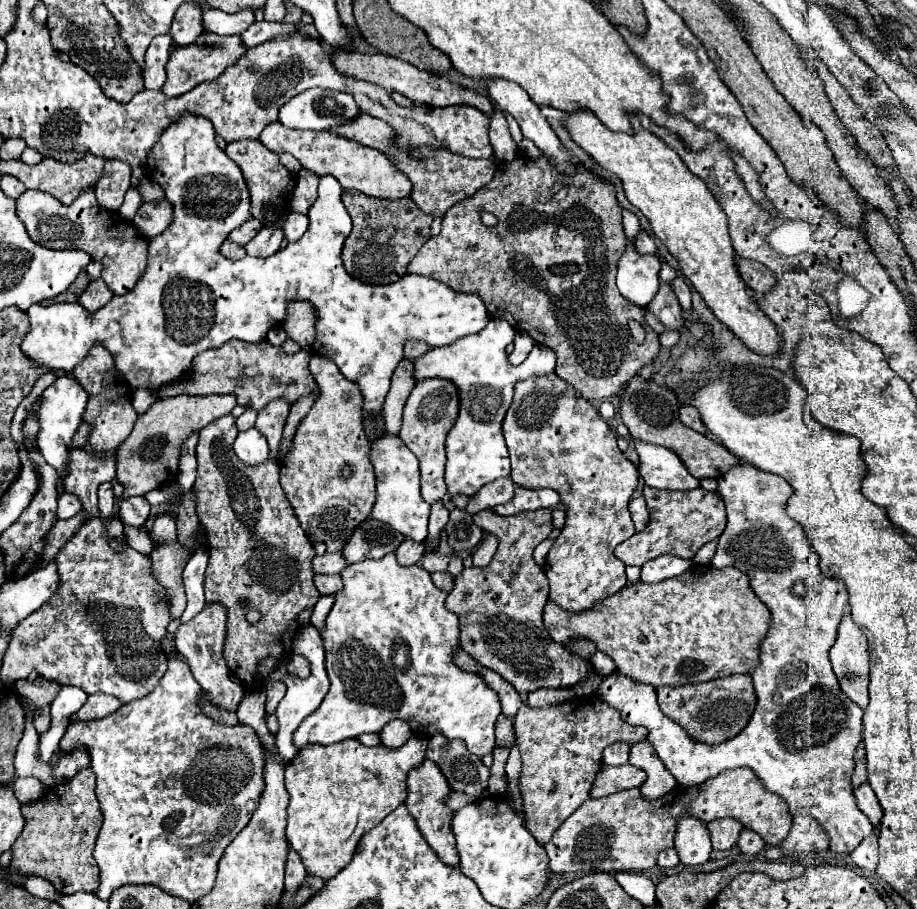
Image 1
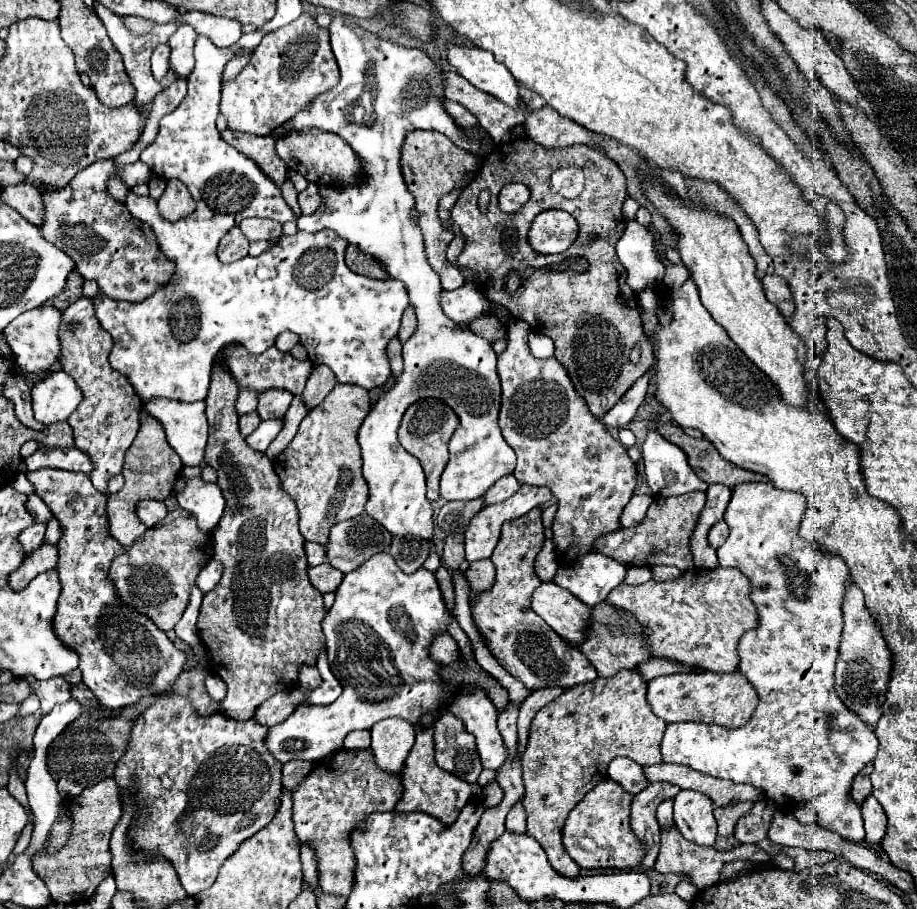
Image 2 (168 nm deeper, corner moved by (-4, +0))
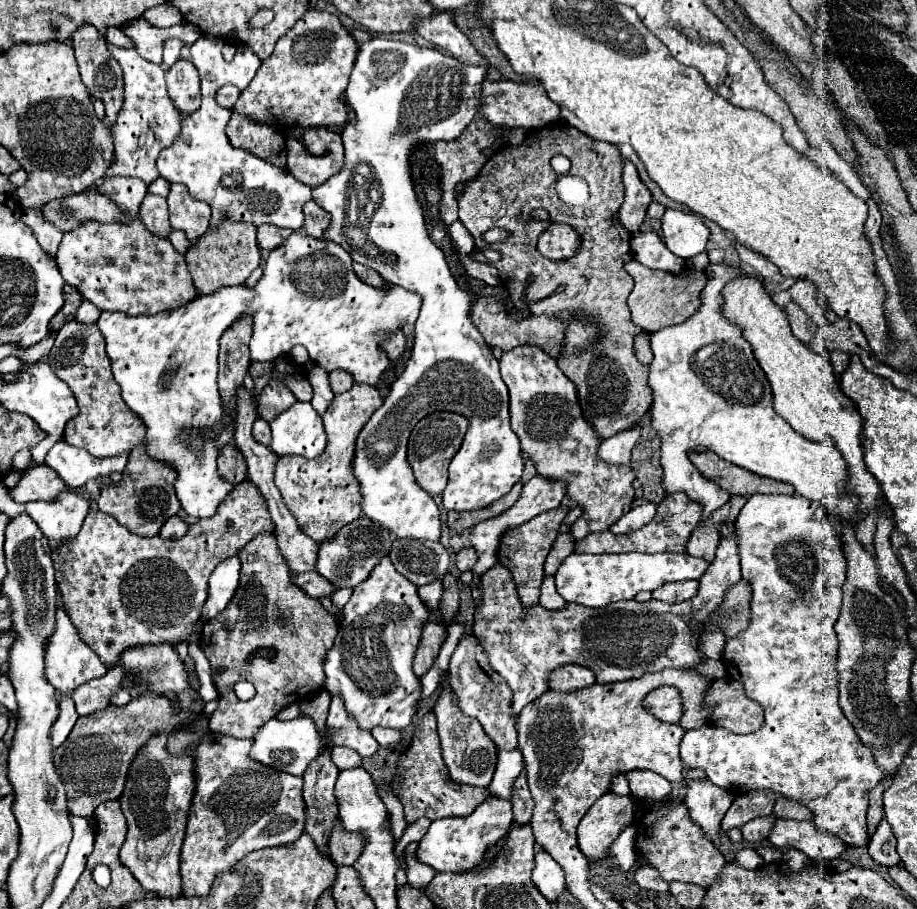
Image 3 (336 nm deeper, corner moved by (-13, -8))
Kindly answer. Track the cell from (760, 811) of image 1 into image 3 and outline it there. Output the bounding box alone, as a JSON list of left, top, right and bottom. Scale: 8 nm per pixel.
[577,794,633,862]

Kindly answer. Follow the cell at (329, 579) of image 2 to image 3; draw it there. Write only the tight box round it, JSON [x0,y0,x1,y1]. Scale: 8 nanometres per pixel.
[293,572,335,598]

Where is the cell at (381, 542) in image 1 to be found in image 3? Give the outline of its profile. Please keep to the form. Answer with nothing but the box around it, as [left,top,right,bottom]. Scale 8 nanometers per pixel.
[315,516,393,588]

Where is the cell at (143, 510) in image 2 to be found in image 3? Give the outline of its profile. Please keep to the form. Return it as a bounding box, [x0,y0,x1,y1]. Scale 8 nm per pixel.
[159,516,189,538]

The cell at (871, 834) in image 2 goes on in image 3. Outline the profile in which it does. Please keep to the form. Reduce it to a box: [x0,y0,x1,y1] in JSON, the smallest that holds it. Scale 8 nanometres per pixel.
[869,820,899,868]

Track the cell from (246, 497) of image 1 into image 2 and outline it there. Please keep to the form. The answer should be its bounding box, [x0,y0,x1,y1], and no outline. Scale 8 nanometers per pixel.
[198,362,326,720]

